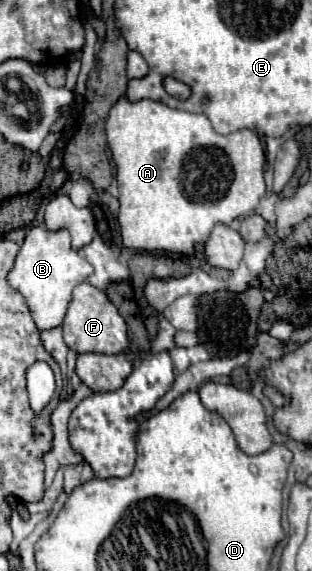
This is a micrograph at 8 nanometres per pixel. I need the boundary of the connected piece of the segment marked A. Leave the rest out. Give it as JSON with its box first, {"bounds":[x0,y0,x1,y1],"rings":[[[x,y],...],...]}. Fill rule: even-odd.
{"bounds":[106,97,264,255],"rings":[[[122,97],[108,115],[108,123],[106,123],[106,137],[108,137],[108,147],[112,151],[112,157],[116,161],[116,177],[118,177],[118,191],[120,191],[120,213],[118,213],[118,223],[122,229],[122,243],[124,247],[130,249],[144,249],[144,251],[168,251],[168,253],[184,253],[184,255],[194,255],[194,247],[198,243],[204,243],[212,231],[212,227],[216,223],[224,223],[230,225],[236,217],[246,215],[250,211],[256,209],[258,201],[264,197],[264,147],[258,139],[258,135],[250,129],[240,129],[234,131],[230,135],[218,135],[212,129],[212,123],[206,115],[202,113],[186,113],[186,111],[178,111],[178,109],[170,109],[164,103],[156,103],[156,101],[136,101],[130,103],[126,101],[126,97]]]}

